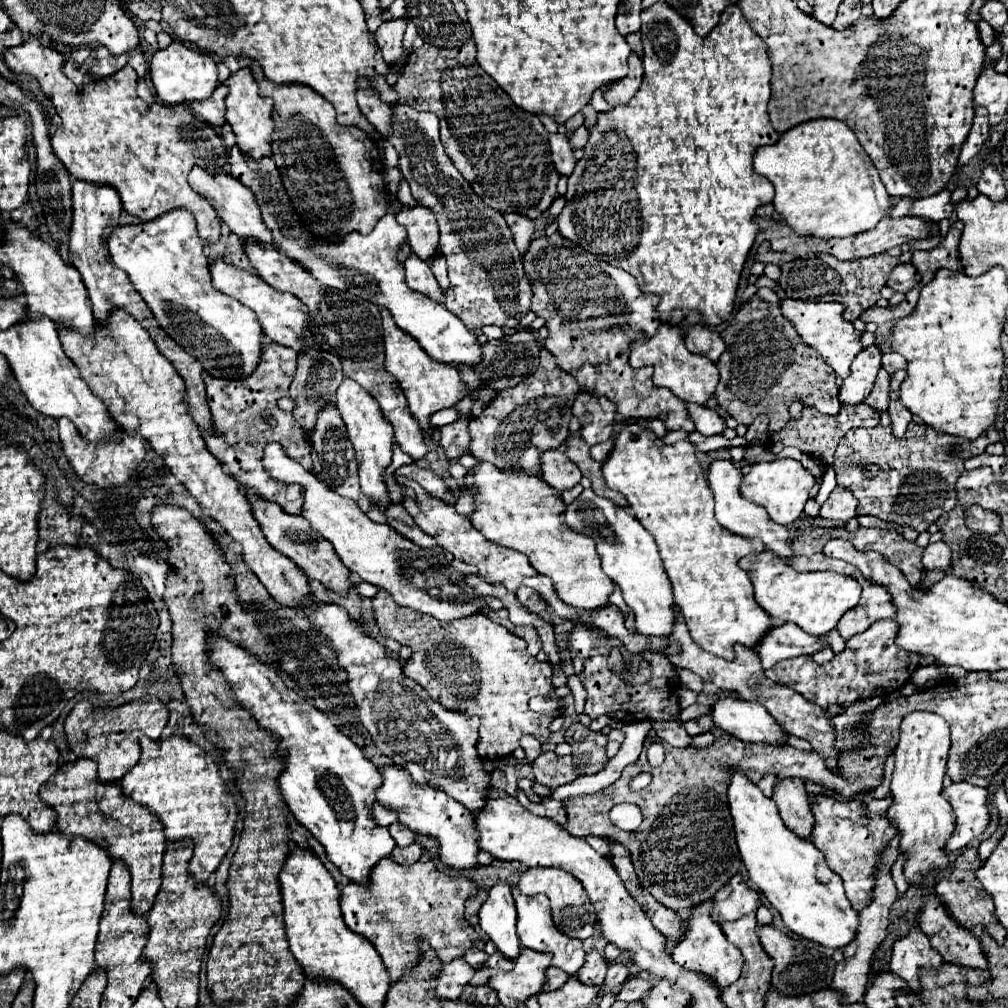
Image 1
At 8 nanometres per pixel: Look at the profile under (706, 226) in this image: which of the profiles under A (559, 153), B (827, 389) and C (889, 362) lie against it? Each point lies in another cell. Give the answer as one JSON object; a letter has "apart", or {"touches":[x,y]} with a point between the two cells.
{"A":{"touches":[573,170]},"B":{"touches":[727,320]},"C":"apart"}

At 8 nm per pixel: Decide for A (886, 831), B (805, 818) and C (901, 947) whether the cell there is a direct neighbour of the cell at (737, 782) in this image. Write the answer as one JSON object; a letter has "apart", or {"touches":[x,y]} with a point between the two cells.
{"A":{"touches":[834,872]},"B":{"touches":[784,823]},"C":"apart"}

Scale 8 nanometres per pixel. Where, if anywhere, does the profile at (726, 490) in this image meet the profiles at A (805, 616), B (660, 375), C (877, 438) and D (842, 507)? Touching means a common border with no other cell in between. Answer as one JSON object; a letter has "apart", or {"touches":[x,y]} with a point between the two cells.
{"A":{"touches":[774,553]},"B":"apart","C":"apart","D":"apart"}

